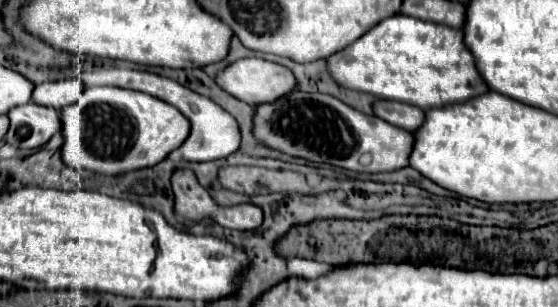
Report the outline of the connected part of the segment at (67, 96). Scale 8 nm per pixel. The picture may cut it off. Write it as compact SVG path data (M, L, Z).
M80 78L72 80L60 80L60 82L46 82L38 84L34 88L32 100L40 106L50 106L56 110L62 110L68 104L74 104L80 98L80 92L84 90L84 84Z

